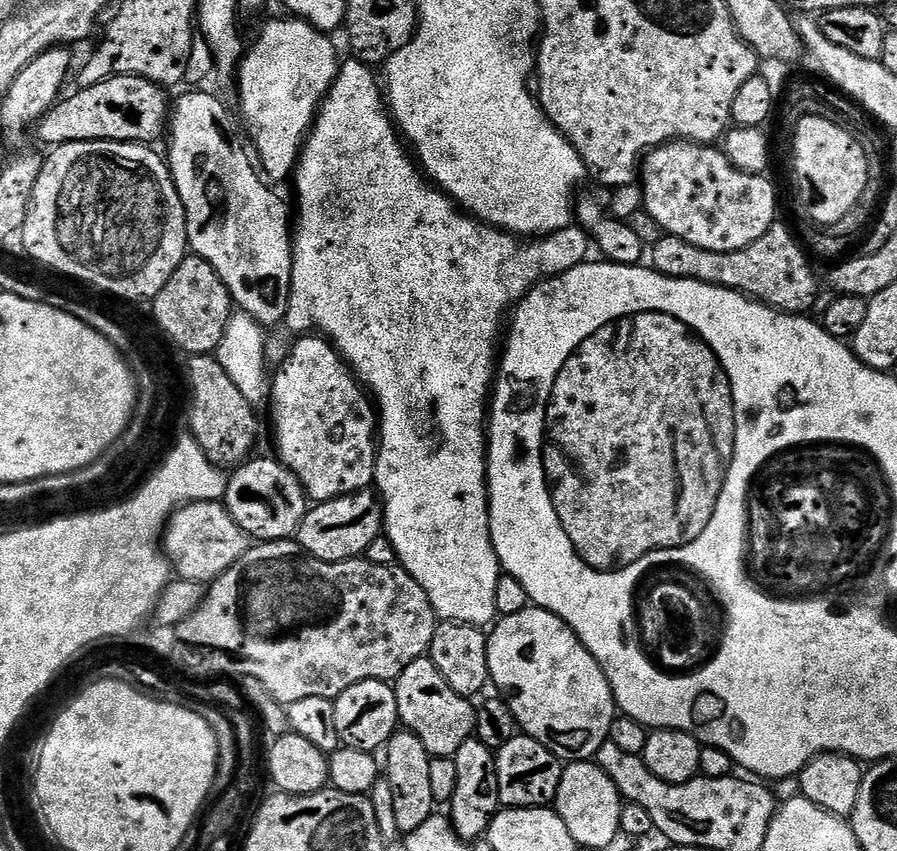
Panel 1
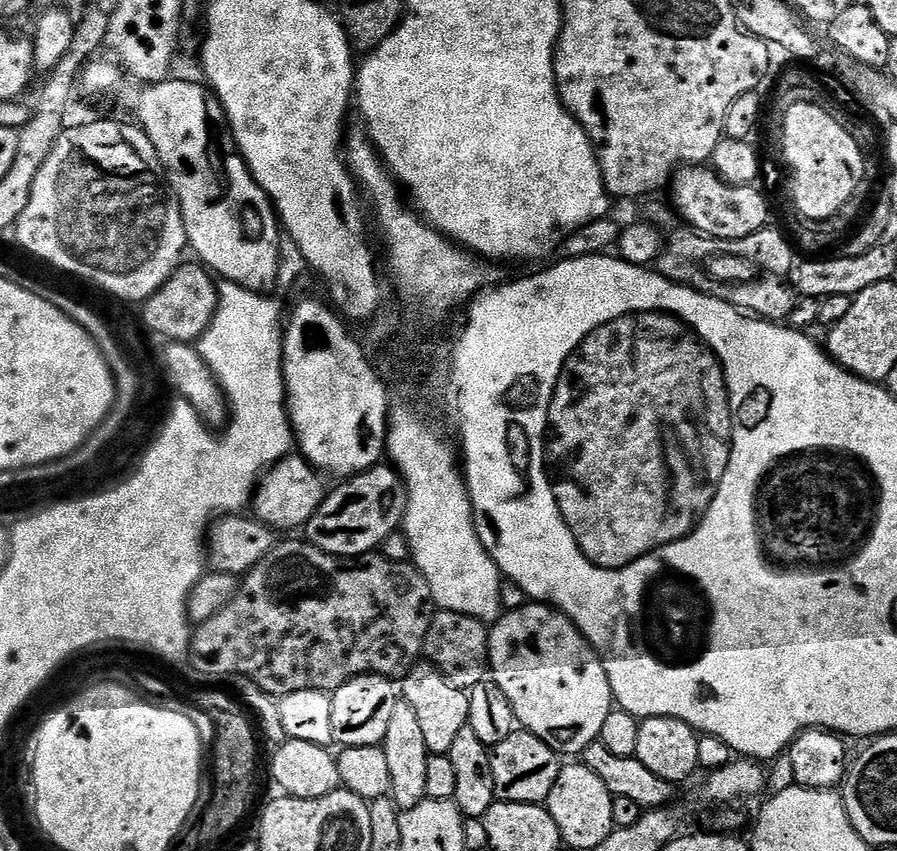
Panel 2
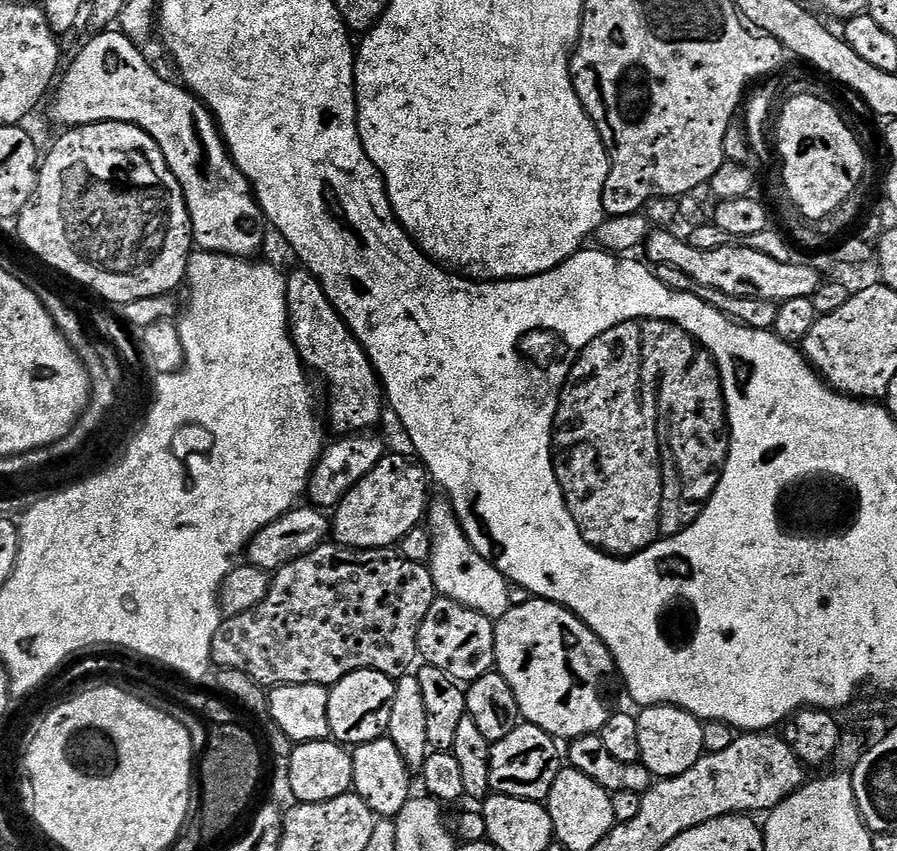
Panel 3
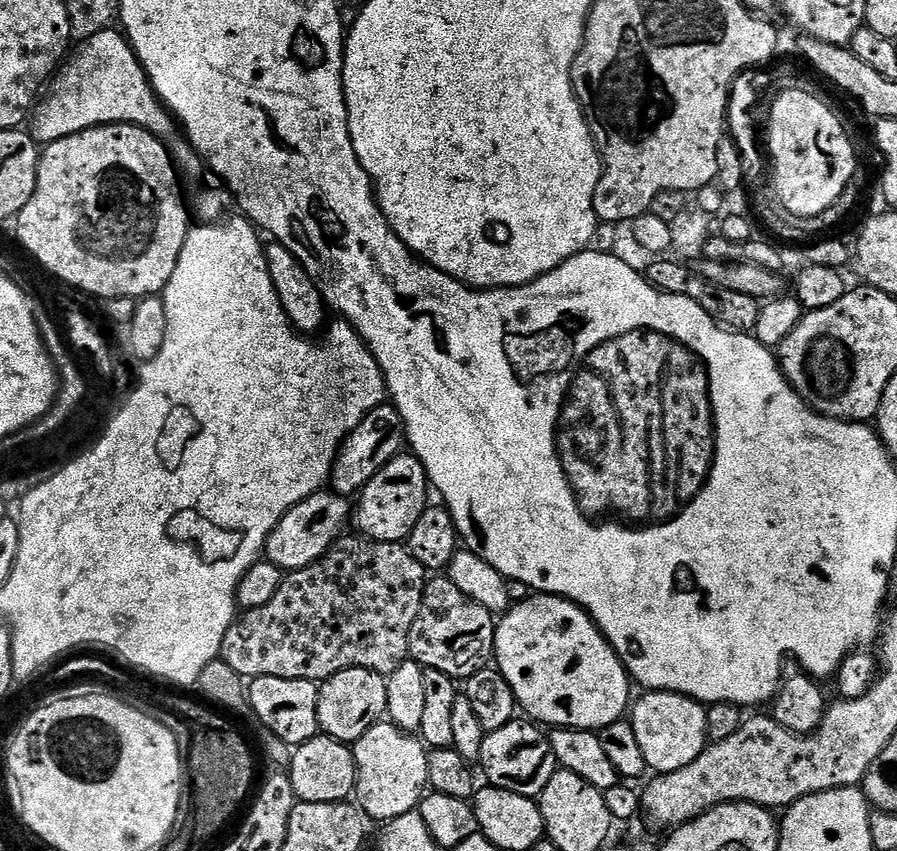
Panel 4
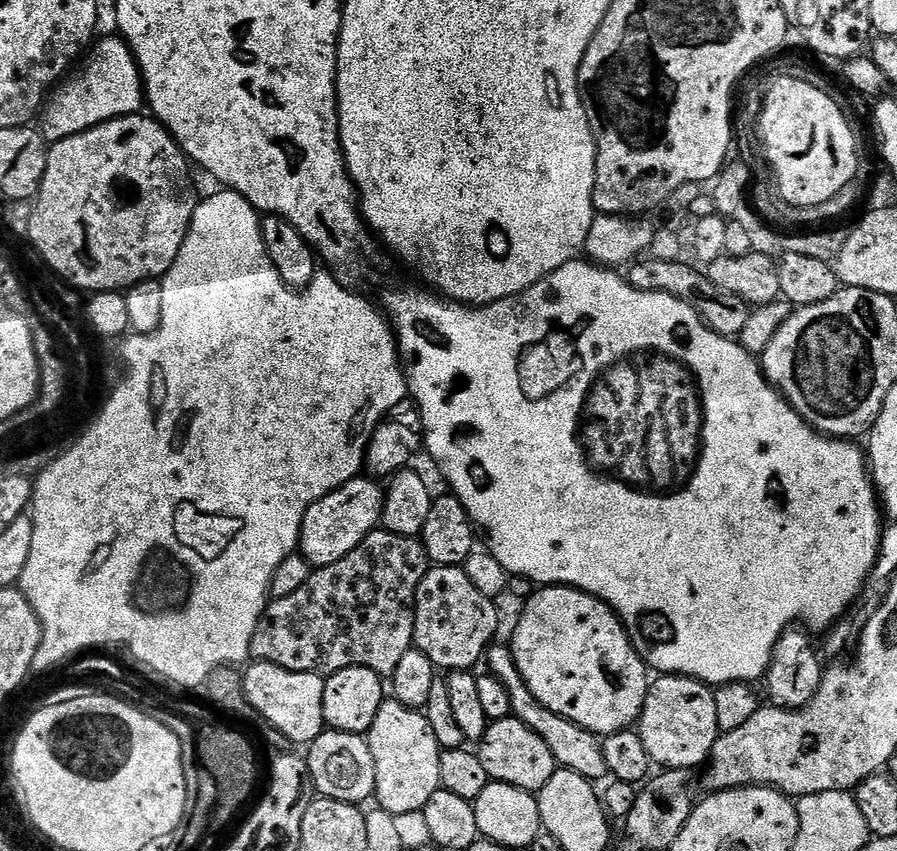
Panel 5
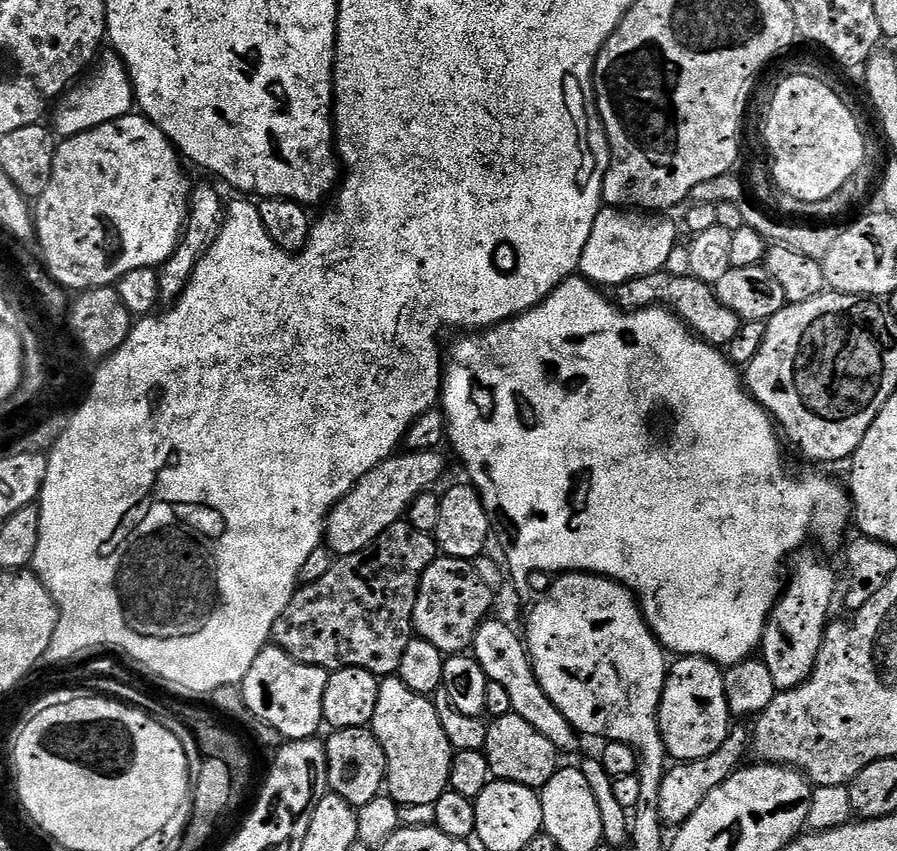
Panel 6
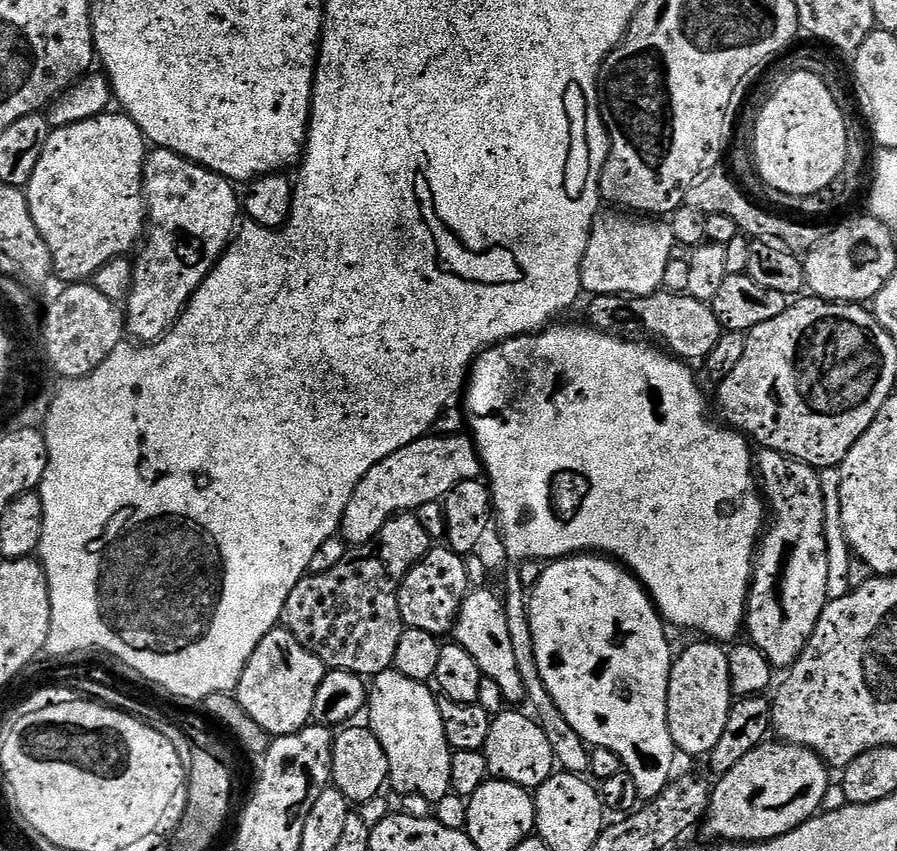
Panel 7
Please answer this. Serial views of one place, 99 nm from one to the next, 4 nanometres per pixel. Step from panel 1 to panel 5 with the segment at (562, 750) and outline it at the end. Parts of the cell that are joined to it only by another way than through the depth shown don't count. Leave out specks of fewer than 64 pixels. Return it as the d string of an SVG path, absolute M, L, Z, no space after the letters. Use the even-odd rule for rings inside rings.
M571 586L541 587L529 598L512 632L510 647L530 694L554 714L601 738L631 729L639 721L648 693L650 669L630 642L624 624L604 600Z

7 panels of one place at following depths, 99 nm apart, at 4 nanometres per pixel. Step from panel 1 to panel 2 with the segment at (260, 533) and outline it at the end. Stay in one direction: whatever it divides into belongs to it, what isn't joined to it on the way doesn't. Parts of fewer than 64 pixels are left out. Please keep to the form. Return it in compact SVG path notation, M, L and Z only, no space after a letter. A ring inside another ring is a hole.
M286 455L256 481L256 490L252 493L251 511L255 519L261 520L277 533L283 534L291 528L303 529L310 522L310 518L314 518L318 506L322 506L326 495L324 480L325 477L317 472L303 456Z

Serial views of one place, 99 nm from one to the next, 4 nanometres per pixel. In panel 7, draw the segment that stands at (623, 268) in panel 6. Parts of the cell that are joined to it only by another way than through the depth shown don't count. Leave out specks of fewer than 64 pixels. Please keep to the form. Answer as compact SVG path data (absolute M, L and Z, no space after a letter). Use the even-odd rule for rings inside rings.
M607 210L597 212L592 220L591 236L580 266L581 289L592 296L623 295L630 298L659 291L663 287L664 272L673 259L672 252L676 249L671 223L624 210Z

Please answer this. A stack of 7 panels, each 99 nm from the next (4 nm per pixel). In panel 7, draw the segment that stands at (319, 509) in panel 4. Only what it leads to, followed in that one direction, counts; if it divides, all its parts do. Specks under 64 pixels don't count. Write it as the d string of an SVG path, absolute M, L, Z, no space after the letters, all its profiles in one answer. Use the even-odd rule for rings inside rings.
M429 434L423 436L420 440L410 442L410 446L402 446L402 450L390 454L384 460L379 460L368 471L366 478L362 478L362 482L358 482L358 486L342 514L339 535L348 546L369 544L378 534L378 530L382 530L382 526L386 526L390 517L397 516L399 512L410 512L426 506L426 502L443 501L447 493L454 490L459 483L467 480L480 480L481 476L480 455L476 452L476 445L471 435Z

